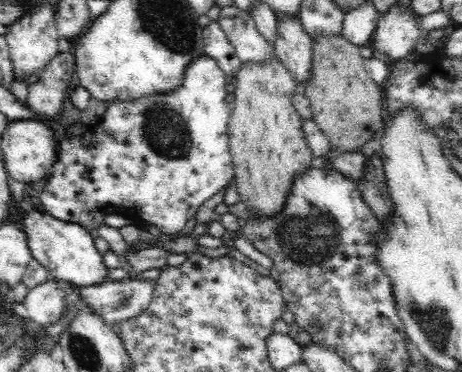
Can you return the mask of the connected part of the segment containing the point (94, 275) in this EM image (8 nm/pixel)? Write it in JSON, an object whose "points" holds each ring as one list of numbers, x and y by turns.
{"points":[[28,210,21,221,27,233,32,257,54,275,56,280,68,282,78,288,102,285,110,281,109,269,104,265,103,254,94,246,87,228,77,223,60,221,46,213]]}

